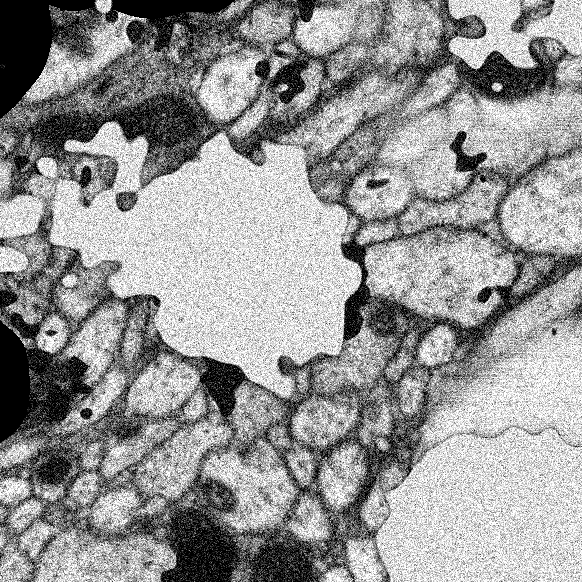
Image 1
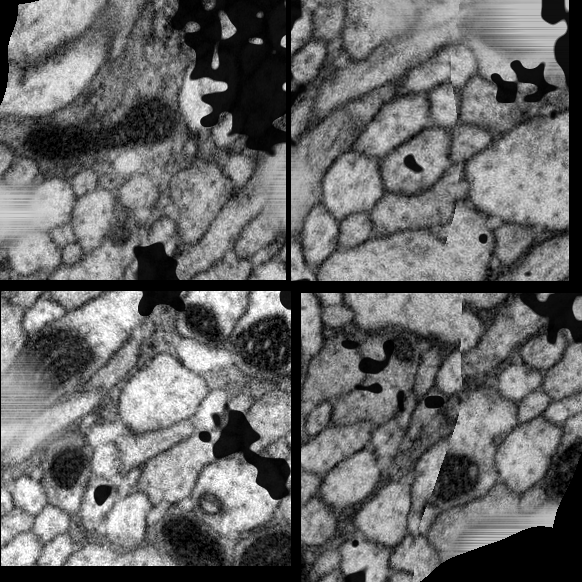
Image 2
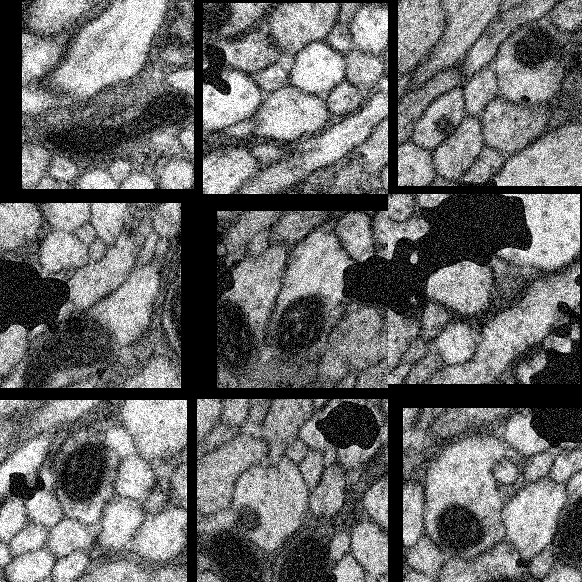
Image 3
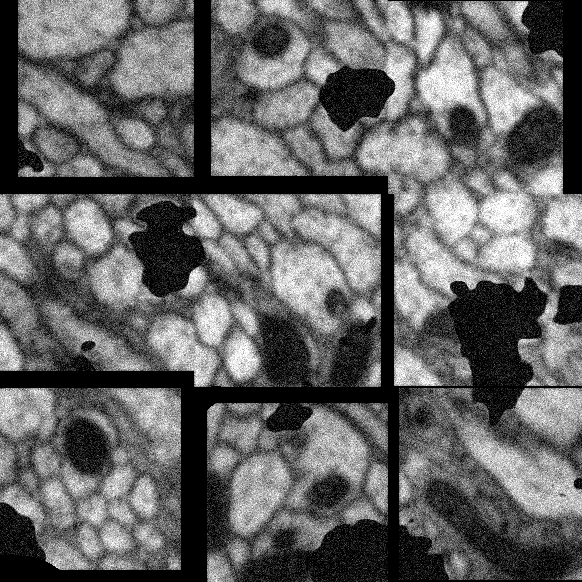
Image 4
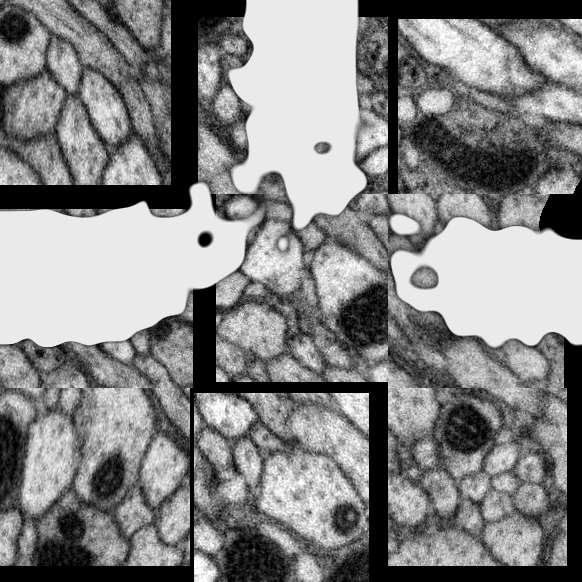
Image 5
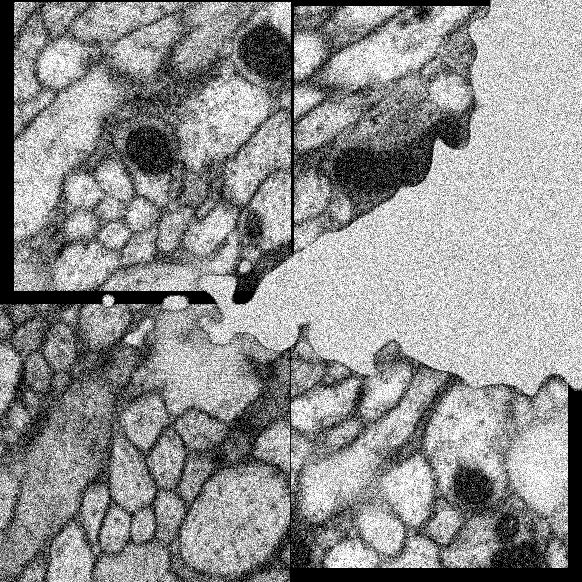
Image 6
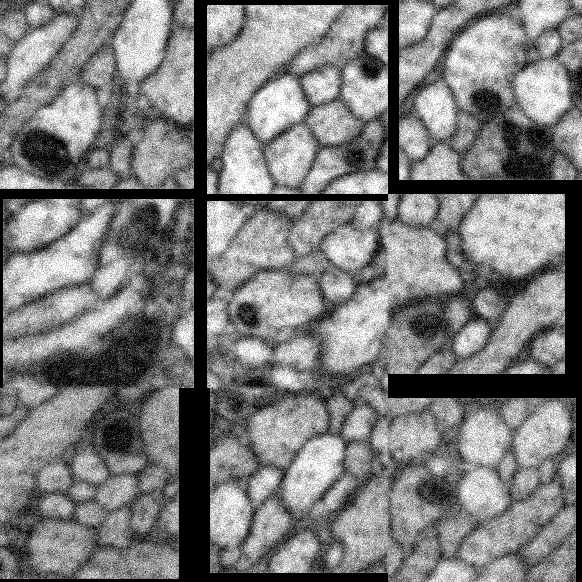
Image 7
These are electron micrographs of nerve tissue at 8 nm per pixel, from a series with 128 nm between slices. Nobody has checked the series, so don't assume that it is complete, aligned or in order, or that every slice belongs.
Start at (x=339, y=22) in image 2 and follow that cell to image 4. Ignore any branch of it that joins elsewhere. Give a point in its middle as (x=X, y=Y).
(x=45, y=228)

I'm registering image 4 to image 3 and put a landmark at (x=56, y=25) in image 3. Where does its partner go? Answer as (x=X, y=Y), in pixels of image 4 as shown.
(x=531, y=395)

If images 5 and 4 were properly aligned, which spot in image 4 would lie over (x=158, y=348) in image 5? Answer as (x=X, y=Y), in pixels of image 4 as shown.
(x=173, y=136)

